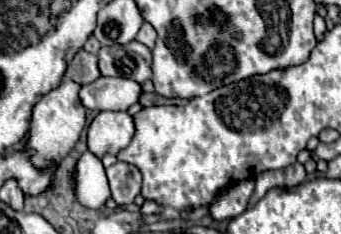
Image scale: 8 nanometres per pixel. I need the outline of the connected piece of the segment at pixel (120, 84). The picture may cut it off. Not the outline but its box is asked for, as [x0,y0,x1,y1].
[80,77,140,111]

